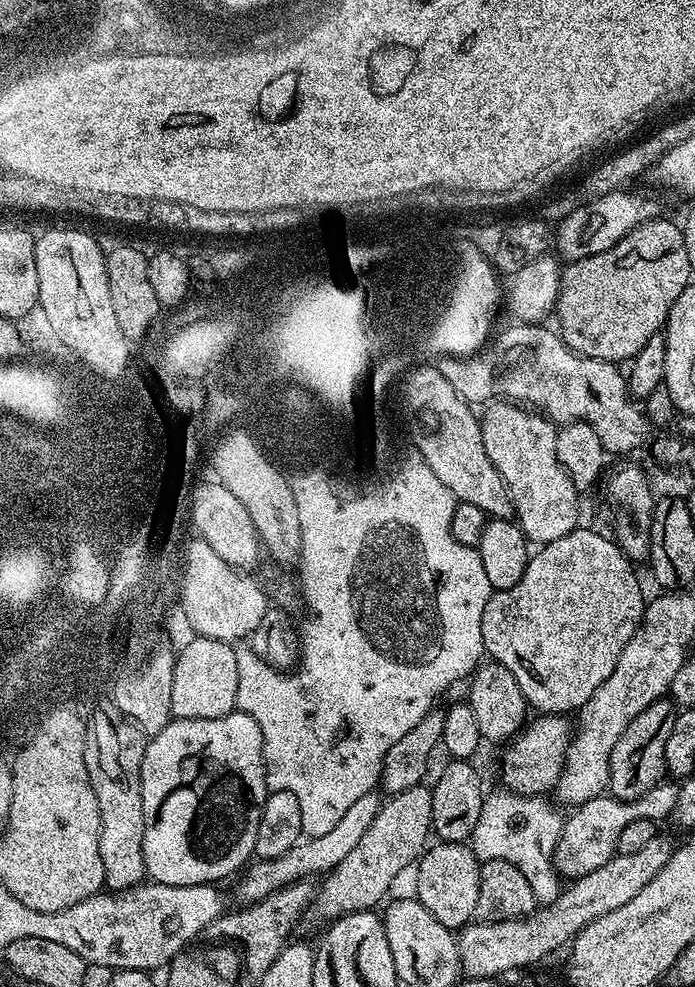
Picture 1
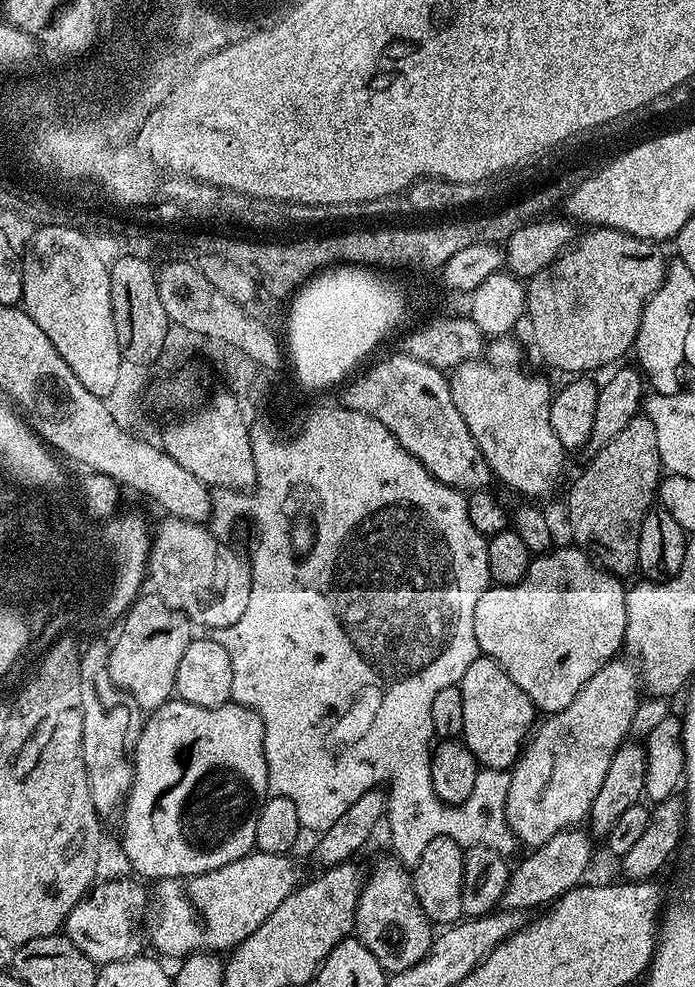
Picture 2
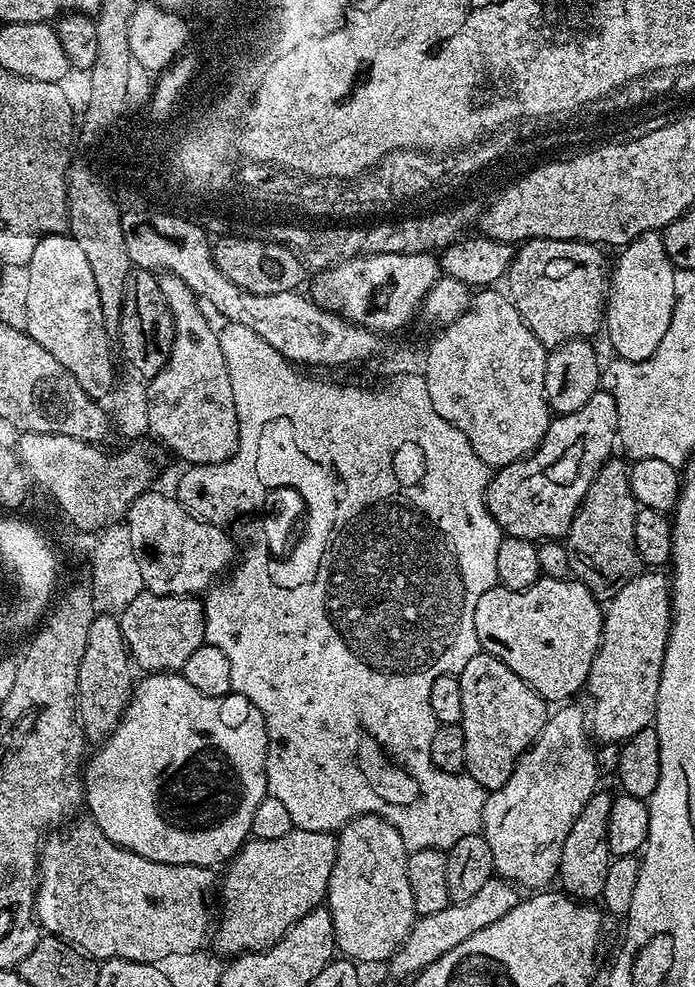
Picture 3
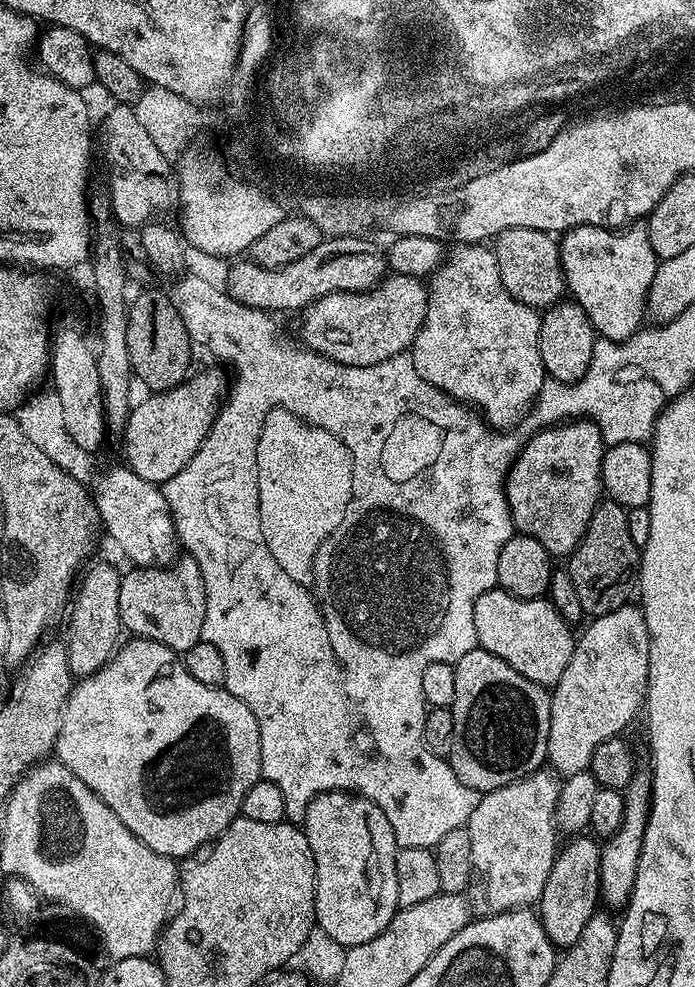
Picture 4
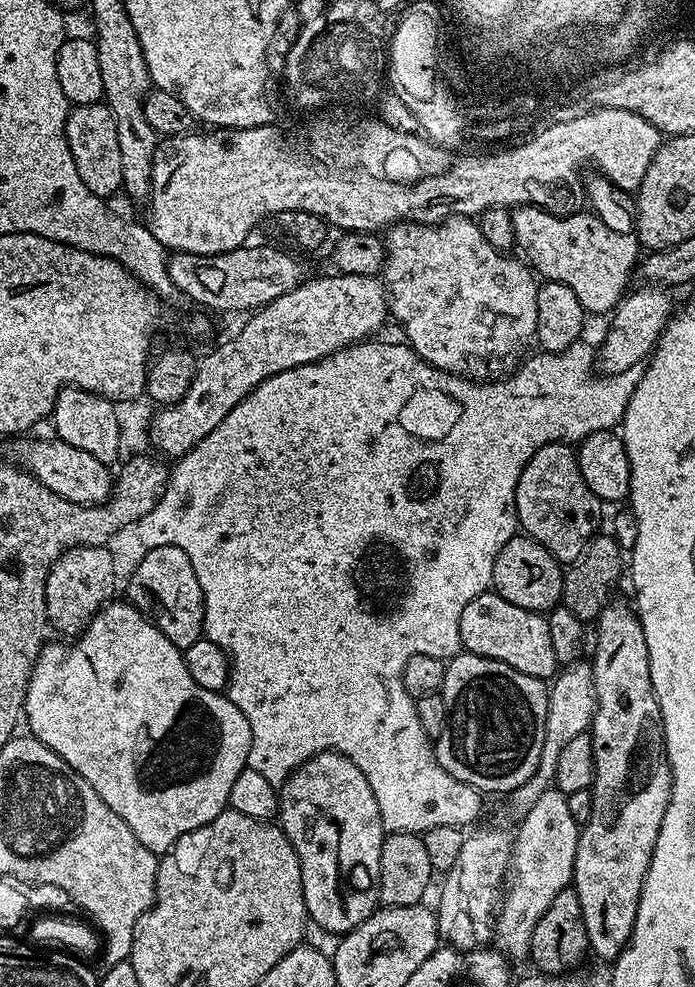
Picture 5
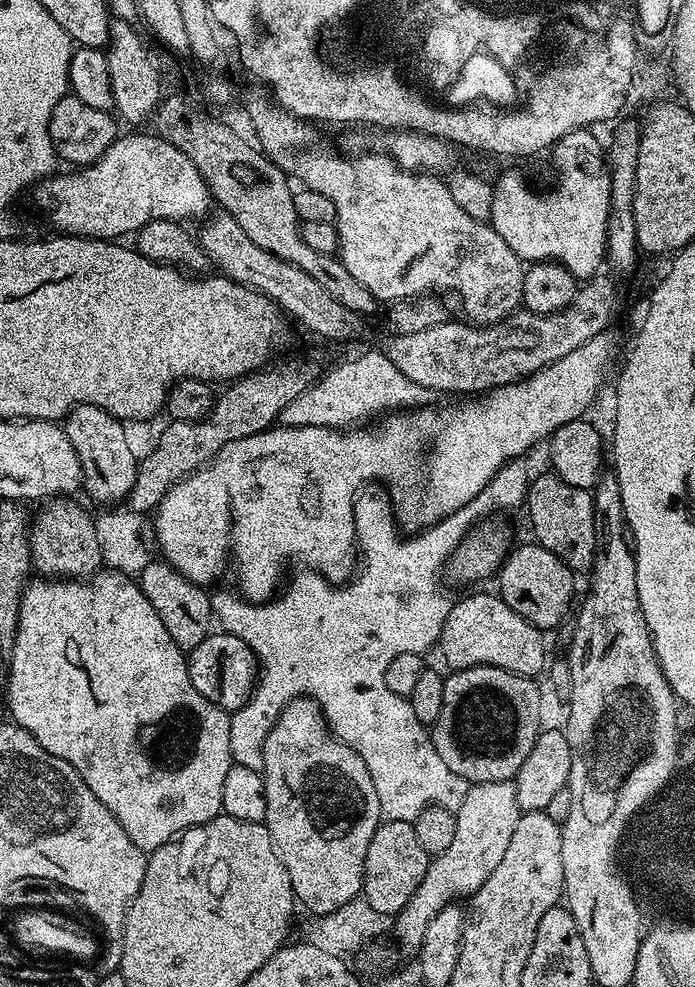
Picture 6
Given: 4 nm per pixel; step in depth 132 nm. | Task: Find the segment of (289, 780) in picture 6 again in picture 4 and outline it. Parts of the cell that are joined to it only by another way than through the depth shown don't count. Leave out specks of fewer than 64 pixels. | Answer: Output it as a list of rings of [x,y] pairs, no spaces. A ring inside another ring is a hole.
[[[323,792],[308,803],[308,810],[304,815],[302,827],[306,838],[310,842],[310,850],[314,850],[314,866],[316,867],[316,924],[329,935],[330,939],[340,943],[345,950],[370,942],[370,938],[378,938],[378,934],[382,934],[382,930],[386,930],[386,926],[390,926],[390,922],[395,918],[400,908],[400,903],[398,902],[398,874],[396,873],[398,845],[390,822],[386,822],[386,814],[382,814],[382,810],[377,804],[370,802],[365,796],[357,796],[355,792]]]

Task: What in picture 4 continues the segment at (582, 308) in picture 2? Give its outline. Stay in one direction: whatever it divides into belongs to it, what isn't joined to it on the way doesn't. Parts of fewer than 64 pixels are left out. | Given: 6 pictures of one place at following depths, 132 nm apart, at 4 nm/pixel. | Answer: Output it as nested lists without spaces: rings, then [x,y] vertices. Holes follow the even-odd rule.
[[[533,228],[502,230],[494,238],[494,251],[502,286],[518,302],[537,310],[547,310],[565,295],[564,271],[555,235]]]

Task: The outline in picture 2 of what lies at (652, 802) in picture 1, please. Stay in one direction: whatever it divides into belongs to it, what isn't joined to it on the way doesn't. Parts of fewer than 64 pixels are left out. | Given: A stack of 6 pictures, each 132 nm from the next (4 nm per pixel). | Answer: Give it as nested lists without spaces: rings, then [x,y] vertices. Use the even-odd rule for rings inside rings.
[[[583,827],[567,828],[565,832],[554,834],[550,842],[546,842],[540,848],[531,849],[528,857],[520,865],[511,869],[508,885],[504,891],[502,901],[505,909],[514,912],[524,912],[528,908],[540,908],[555,904],[562,894],[566,894],[572,888],[580,887],[588,867],[592,864],[593,837]]]

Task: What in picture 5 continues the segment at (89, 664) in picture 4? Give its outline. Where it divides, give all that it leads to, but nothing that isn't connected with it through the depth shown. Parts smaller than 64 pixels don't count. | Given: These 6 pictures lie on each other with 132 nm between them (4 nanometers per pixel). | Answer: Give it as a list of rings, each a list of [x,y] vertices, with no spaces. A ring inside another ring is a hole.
[[[107,547],[67,548],[54,562],[46,578],[46,614],[53,629],[61,632],[61,637],[75,638],[88,626],[88,621],[113,599],[112,591],[116,588],[116,560],[108,553]]]

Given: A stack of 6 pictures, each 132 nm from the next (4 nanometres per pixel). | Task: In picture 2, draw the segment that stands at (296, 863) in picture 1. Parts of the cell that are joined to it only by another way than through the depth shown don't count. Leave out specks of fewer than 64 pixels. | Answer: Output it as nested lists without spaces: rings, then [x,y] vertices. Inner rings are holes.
[[[253,850],[201,876],[159,881],[156,892],[154,888],[156,917],[152,929],[147,929],[147,943],[149,940],[161,957],[183,958],[193,952],[224,954],[236,949],[302,884],[300,868],[292,858]]]

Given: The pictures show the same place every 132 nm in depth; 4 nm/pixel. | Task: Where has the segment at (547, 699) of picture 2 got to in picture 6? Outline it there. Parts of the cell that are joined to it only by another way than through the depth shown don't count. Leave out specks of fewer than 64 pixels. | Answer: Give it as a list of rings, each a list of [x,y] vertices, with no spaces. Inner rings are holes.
[[[476,592],[457,599],[442,626],[438,652],[444,655],[449,669],[473,668],[479,664],[501,668],[519,676],[536,678],[545,671],[544,640],[536,628],[522,614],[510,610],[499,594]]]

